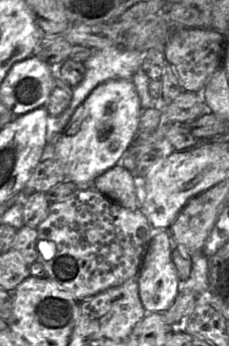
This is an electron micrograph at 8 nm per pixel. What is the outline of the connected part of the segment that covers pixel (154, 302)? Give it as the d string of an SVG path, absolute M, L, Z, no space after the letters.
M157 230L153 233L137 275L140 299L147 313L164 313L180 292L181 282L172 260L173 249L169 230Z

